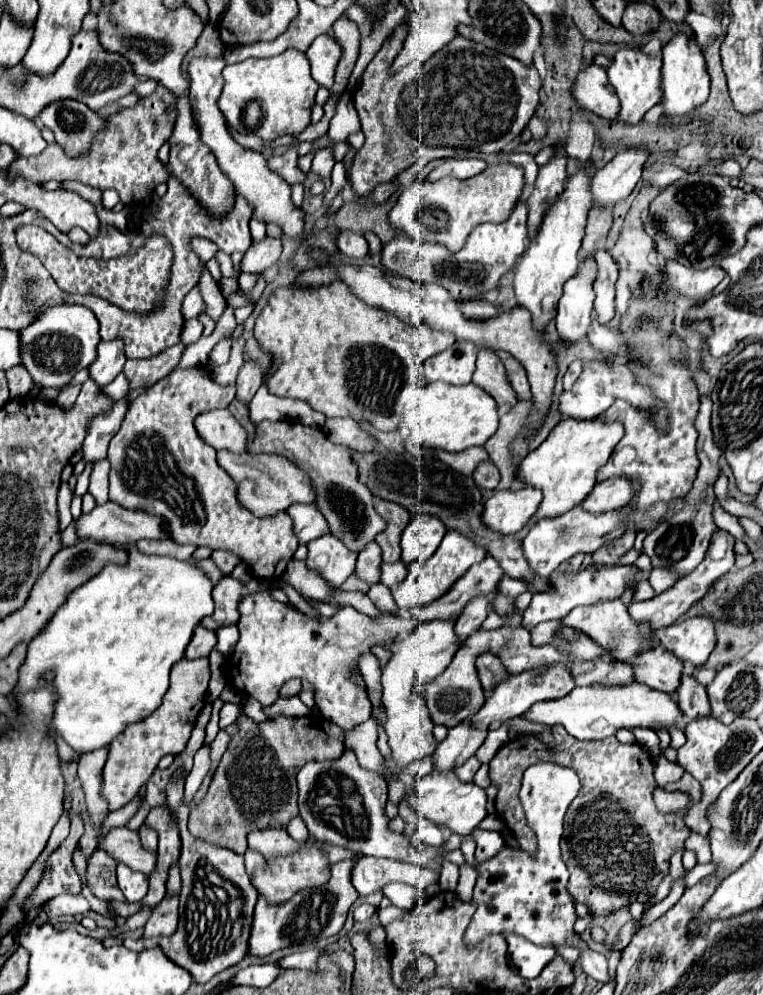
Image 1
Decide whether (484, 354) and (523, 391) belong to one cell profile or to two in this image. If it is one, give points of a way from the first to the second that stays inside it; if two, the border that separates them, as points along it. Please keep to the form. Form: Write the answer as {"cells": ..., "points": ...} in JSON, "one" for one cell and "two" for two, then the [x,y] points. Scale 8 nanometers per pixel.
{"cells":"two","points":[[496,350],[496,354],[505,366],[515,393],[521,399]]}

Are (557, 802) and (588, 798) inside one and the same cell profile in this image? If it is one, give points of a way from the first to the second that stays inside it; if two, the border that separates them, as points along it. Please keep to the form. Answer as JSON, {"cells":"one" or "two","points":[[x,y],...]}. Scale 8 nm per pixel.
{"cells":"two","points":[[552,763],[573,768],[573,771],[577,772],[581,784],[579,794],[571,803],[565,815],[564,833],[561,842]]}

